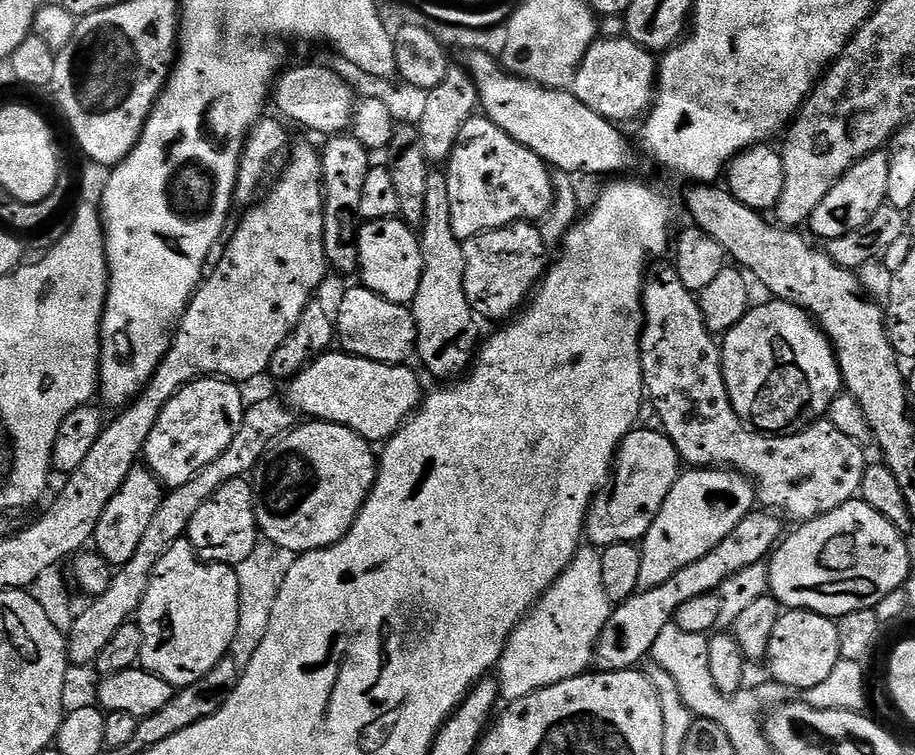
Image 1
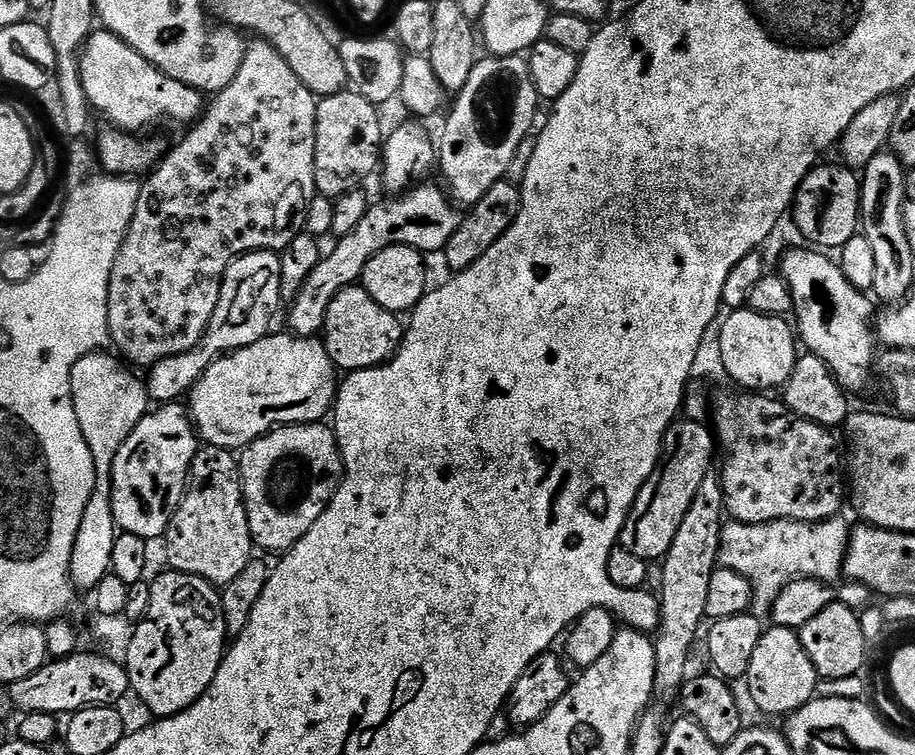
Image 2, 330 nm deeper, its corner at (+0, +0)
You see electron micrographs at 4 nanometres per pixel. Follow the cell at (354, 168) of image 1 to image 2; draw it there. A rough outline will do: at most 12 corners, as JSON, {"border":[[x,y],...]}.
{"border":[[345,90],[316,105],[314,182],[335,202],[377,171],[376,105]]}

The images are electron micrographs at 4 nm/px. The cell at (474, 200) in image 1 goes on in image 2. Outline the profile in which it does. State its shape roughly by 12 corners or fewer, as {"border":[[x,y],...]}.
{"border":[[439,183],[373,203],[320,259],[288,312],[319,337],[326,310],[390,246],[443,253],[462,212]]}

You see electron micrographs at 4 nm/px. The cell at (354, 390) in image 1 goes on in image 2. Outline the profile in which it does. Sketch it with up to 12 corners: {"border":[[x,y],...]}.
{"border":[[266,335],[192,387],[205,445],[243,450],[333,411],[323,339]]}

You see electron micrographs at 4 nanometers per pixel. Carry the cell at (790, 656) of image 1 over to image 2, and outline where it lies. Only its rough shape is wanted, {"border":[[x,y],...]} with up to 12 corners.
{"border":[[772,626],[750,658],[749,698],[787,718],[818,677],[797,629]]}

